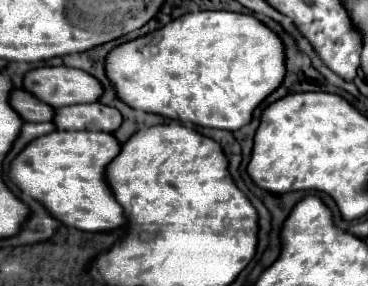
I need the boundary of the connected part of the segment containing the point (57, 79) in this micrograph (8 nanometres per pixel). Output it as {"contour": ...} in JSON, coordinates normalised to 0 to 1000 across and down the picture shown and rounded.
{"contour":[[[117,231],[79,245],[63,266],[63,308],[144,378],[264,357],[274,336],[274,294],[253,266],[182,231]]]}

